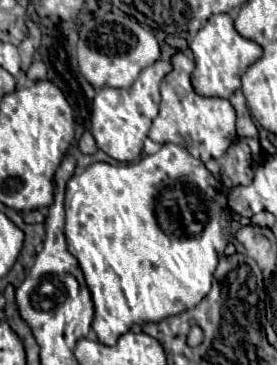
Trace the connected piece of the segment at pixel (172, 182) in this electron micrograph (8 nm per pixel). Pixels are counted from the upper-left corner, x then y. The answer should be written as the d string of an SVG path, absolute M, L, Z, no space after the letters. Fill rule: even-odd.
M164 144L160 152L144 156L138 162L96 162L90 164L80 176L72 176L66 186L64 233L68 250L80 262L90 288L95 312L92 328L102 344L114 346L116 340L134 324L160 322L168 316L190 310L210 292L219 255L228 244L224 206L220 200L224 200L222 182L218 182L200 160L194 160L190 152L178 144Z

